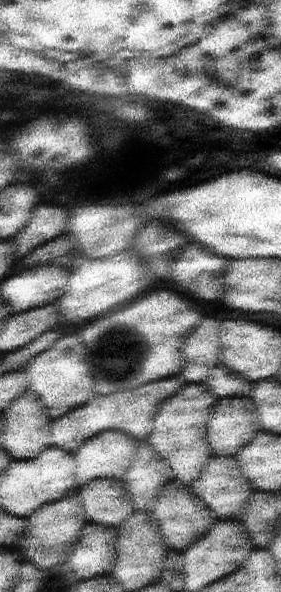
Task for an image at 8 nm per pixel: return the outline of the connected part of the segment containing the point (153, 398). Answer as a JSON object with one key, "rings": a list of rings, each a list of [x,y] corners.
{"rings":[[[173,373],[165,378],[138,386],[138,389],[94,396],[88,403],[74,409],[73,412],[55,418],[52,446],[75,452],[91,437],[108,430],[130,433],[140,442],[150,442],[150,435],[154,429],[154,415],[156,415],[158,407],[162,405],[164,399],[172,397],[176,391],[180,391],[183,383],[184,376]]]}

